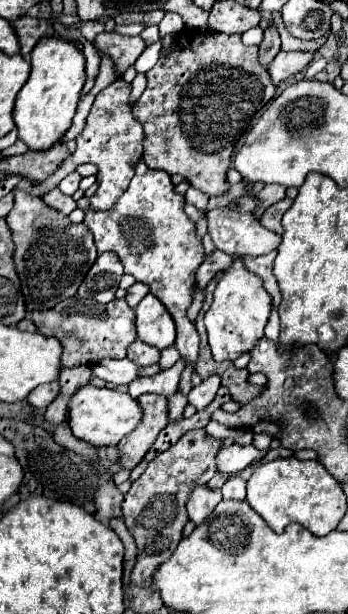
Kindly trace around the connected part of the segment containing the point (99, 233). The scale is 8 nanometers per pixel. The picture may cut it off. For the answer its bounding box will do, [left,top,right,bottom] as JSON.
[77,159,203,363]

